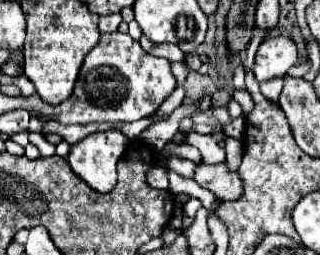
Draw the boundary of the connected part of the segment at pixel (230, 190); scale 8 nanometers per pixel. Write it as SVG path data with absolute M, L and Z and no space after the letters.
M226 162L222 164L214 164L214 166L206 166L206 164L198 164L196 172L194 172L194 180L212 190L220 200L238 200L244 194L244 182L238 174L238 170L230 170Z

